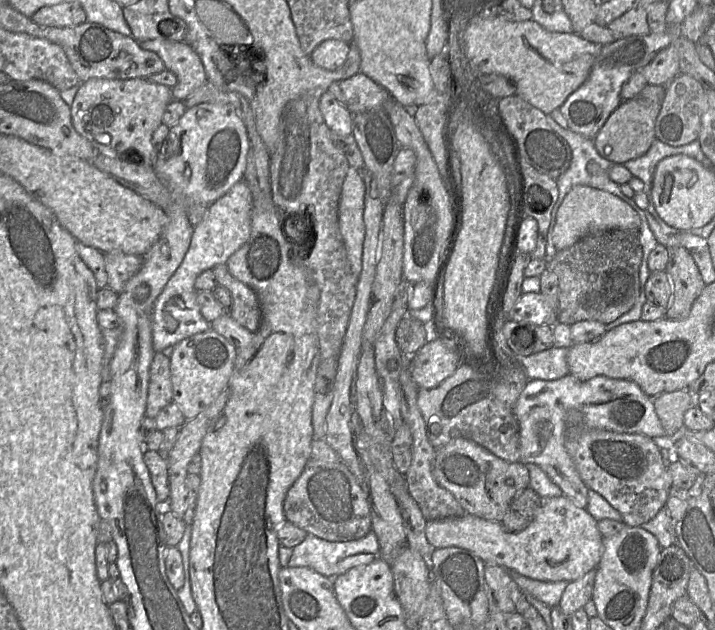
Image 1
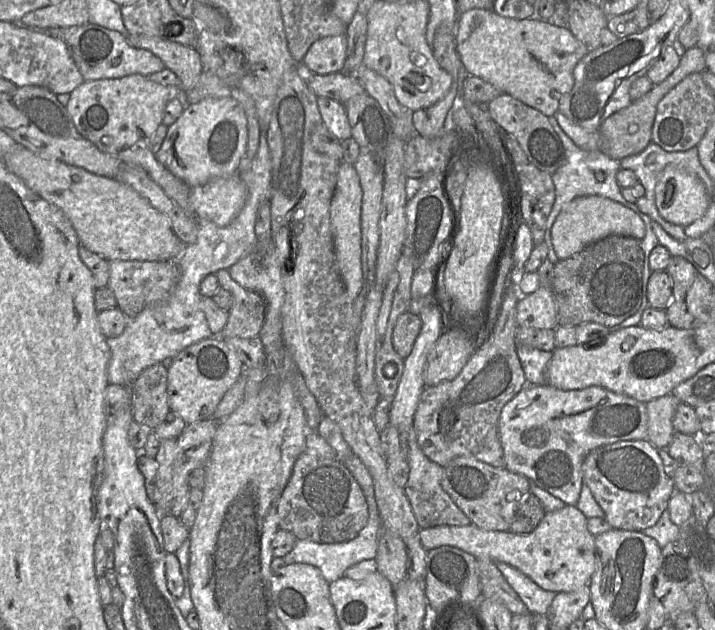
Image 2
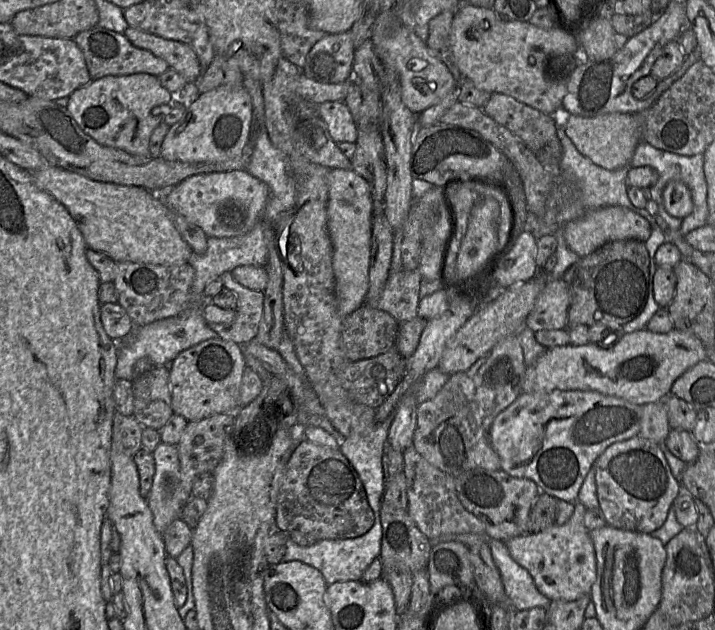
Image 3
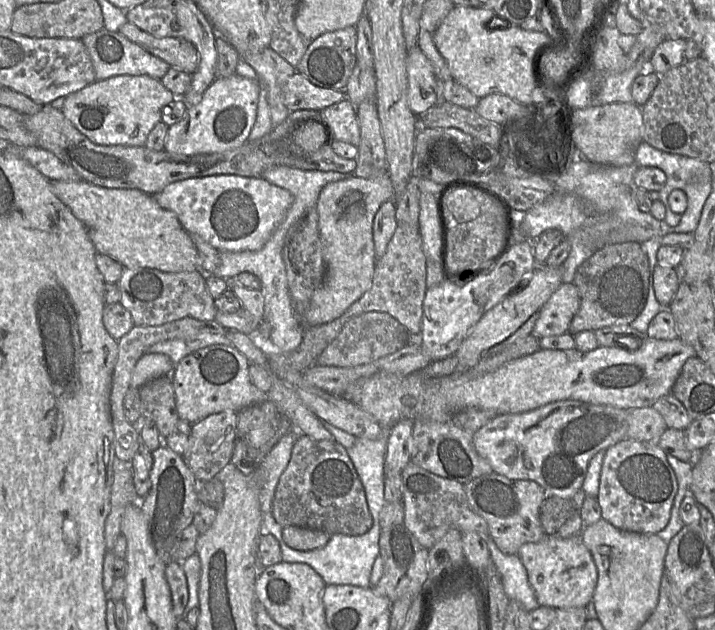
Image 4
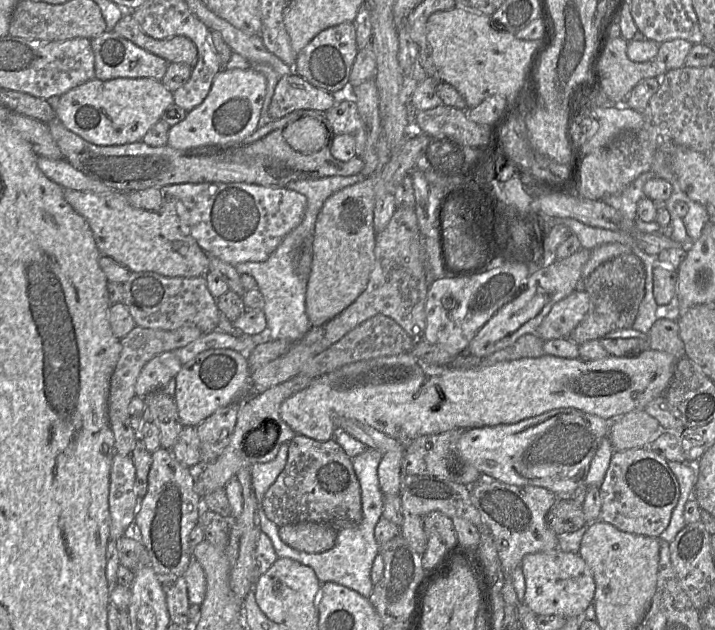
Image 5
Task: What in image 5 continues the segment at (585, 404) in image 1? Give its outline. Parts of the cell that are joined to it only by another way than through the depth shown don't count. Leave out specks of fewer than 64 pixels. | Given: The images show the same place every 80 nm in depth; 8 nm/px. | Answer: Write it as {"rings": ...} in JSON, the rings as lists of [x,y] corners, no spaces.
{"rings":[[[558,408],[512,424],[467,429],[458,440],[465,461],[482,475],[514,486],[537,486],[550,490],[558,498],[571,497],[583,483],[601,441],[608,437],[615,419],[603,419],[575,408]]]}

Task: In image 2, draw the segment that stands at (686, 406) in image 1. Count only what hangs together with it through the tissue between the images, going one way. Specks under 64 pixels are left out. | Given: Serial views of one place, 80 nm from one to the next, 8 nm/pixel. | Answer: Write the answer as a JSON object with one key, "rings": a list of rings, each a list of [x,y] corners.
{"rings":[[[673,394],[646,403],[648,441],[658,450],[668,447],[676,434],[673,417],[679,404],[680,400]]]}

